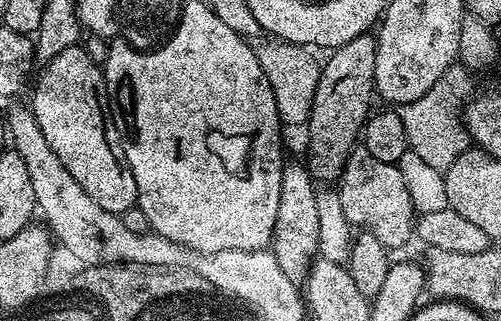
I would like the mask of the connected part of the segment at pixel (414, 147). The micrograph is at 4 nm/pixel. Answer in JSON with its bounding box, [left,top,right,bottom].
[397,62,472,172]

